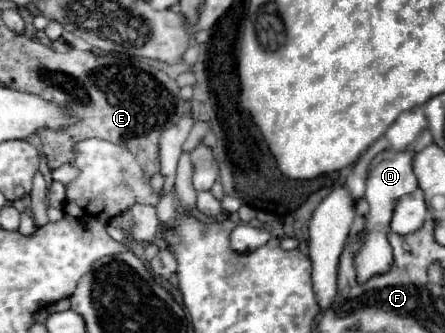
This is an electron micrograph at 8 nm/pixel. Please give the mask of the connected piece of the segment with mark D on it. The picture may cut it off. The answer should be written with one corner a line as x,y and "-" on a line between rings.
383,150
377,154
369,166
369,176
367,176
367,192
365,200
369,202
369,214
365,216
365,244
359,250
355,258
355,268
357,268
357,278
359,282
365,282
373,274
383,274
391,268
393,262
393,252
387,242
387,226
393,216
393,208
397,198
411,194
417,188
417,178
413,174
413,150

